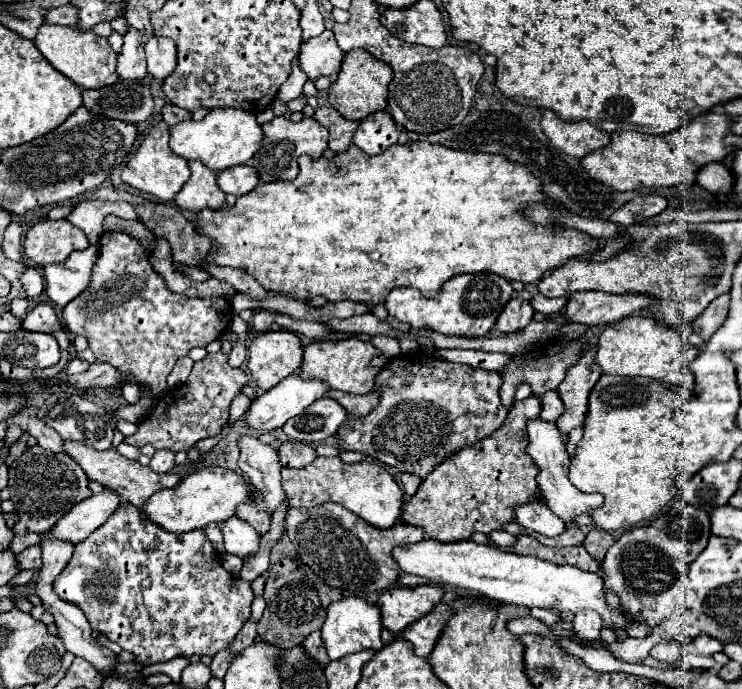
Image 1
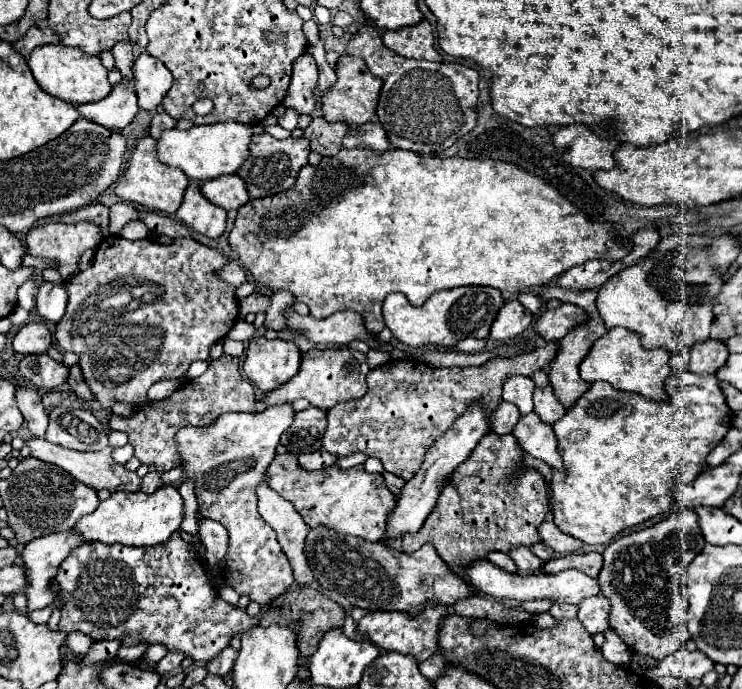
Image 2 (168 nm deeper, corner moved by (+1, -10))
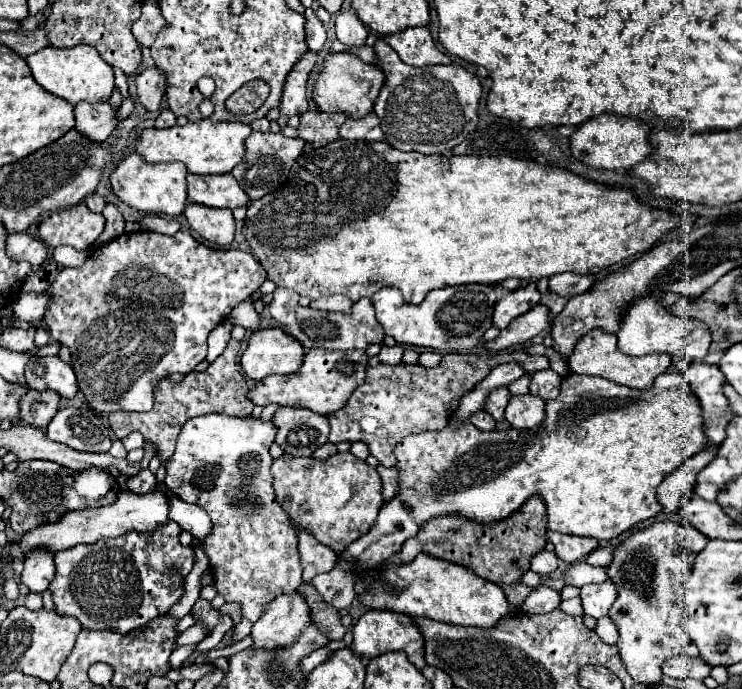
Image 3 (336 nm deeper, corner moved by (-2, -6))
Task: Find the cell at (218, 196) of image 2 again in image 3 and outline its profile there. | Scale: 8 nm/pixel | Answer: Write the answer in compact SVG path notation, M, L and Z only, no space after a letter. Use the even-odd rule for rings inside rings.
M188 174L188 200L210 208L238 208L248 206L250 198L240 188L234 176L196 176Z

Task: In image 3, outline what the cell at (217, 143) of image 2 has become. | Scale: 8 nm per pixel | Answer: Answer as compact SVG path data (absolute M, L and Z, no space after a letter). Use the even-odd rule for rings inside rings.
M210 118L188 122L186 126L172 126L166 130L148 128L142 132L136 152L142 154L148 162L174 162L180 160L186 164L192 174L226 174L246 154L246 138L252 134L252 128L244 122L212 122Z

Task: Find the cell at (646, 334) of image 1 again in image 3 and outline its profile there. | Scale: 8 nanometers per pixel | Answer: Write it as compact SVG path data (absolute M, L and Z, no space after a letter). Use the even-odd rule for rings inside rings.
M594 328L586 336L578 340L574 346L574 352L568 358L570 370L576 374L588 374L588 376L600 376L606 380L612 380L616 384L624 384L638 390L648 390L654 384L654 378L668 370L670 356L666 354L646 354L642 358L630 358L616 348L616 336L610 332L604 332L600 328Z

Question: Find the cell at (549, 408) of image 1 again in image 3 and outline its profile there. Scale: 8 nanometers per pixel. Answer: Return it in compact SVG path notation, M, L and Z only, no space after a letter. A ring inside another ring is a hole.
M554 370L536 372L536 374L532 374L530 394L540 396L544 402L556 400L558 394L560 394L560 382L562 382L562 378Z

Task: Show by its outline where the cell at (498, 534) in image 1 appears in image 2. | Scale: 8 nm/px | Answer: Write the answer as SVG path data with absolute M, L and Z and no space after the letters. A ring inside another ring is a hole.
M515 548L509 556L511 556L513 562L519 566L519 570L539 570L541 564L543 564L543 560L537 558L537 556L531 552L531 548Z

